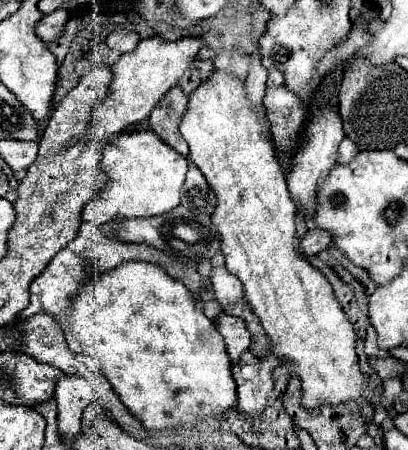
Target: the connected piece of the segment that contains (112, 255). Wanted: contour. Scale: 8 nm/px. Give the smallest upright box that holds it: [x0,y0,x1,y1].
[21,222,223,352]

